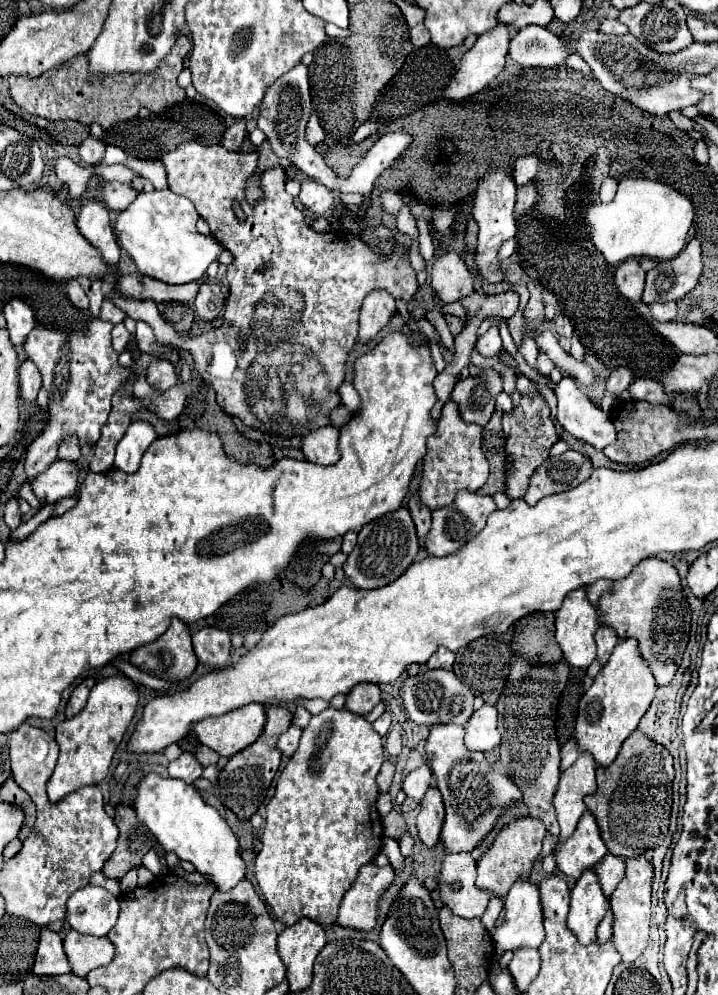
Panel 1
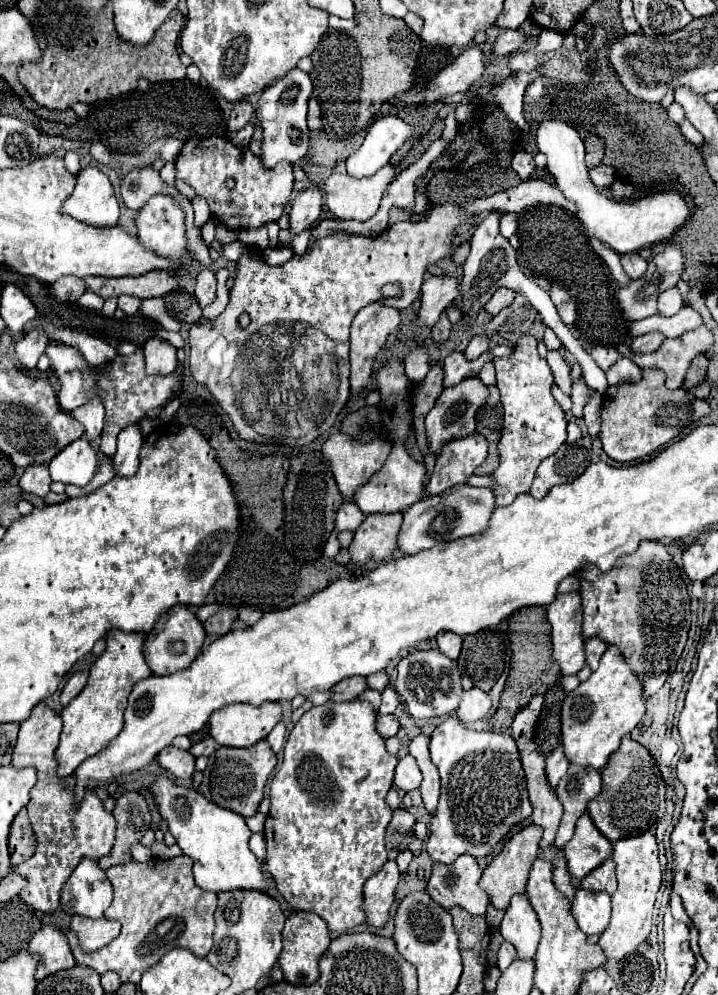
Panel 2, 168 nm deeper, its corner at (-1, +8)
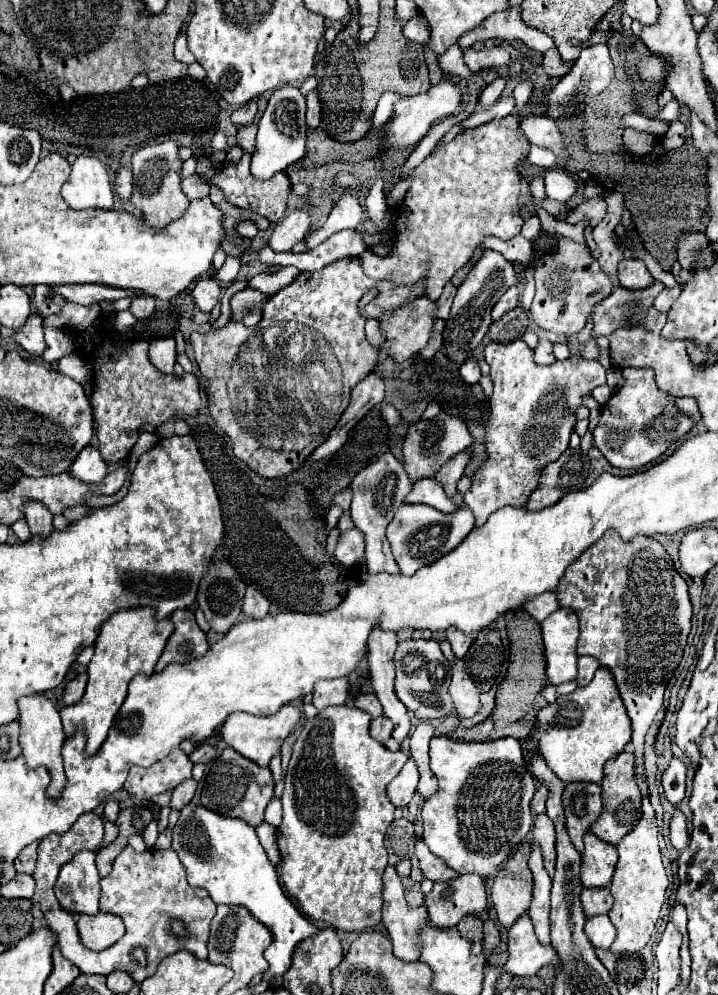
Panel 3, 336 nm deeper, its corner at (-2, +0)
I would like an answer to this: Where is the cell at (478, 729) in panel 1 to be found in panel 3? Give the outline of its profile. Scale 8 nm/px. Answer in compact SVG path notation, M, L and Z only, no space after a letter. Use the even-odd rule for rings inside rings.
M454 659L454 665L452 665L452 683L448 687L448 693L450 693L452 701L454 701L456 711L460 713L460 719L472 717L478 711L478 707L480 707L478 689L472 683L470 675L466 673L462 659Z

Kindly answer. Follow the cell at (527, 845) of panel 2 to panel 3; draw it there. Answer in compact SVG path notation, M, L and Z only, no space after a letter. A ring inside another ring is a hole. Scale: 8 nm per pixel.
M520 845L504 869L498 871L490 889L498 923L506 929L528 911L532 901L532 873L528 869L528 855L530 845Z

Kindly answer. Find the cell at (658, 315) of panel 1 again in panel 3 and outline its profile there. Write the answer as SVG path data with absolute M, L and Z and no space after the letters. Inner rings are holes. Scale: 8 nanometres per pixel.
M676 285L676 287L672 287L672 289L664 287L662 293L660 293L660 295L656 297L656 301L654 301L654 309L658 309L660 313L668 313L670 307L672 307L672 303L678 299L678 295L680 295L680 285Z

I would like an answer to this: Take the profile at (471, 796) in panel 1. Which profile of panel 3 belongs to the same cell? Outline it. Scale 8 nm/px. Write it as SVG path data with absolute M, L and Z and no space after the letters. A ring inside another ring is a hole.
M434 737L430 741L430 769L438 779L438 789L430 801L424 801L422 839L428 849L458 873L476 873L492 877L508 859L508 855L524 841L532 829L530 801L536 791L534 777L526 771L520 741L506 737L482 743L462 743L448 737Z

